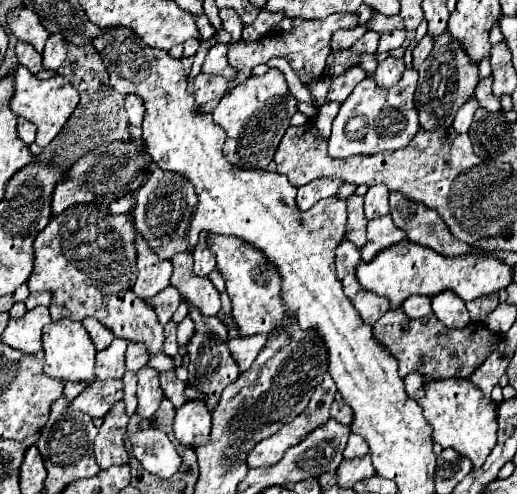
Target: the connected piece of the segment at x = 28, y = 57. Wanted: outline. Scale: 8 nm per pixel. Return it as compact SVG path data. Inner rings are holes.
M17 43L17 59L19 59L19 65L27 67L31 73L39 73L43 67L41 67L41 53L35 53L33 47L29 43Z

